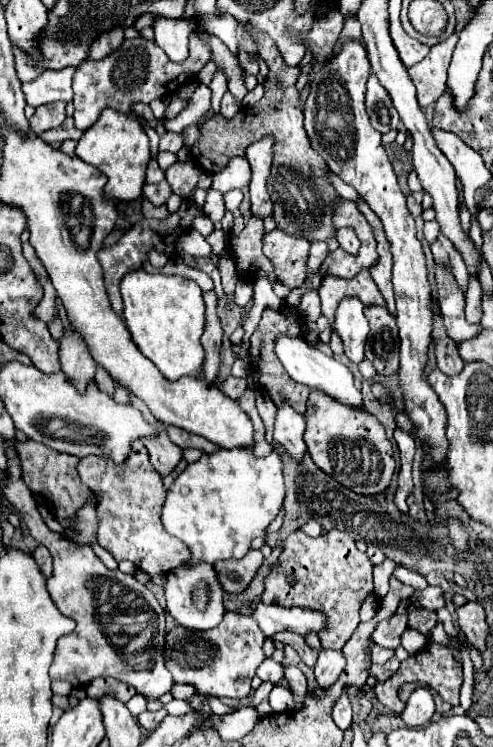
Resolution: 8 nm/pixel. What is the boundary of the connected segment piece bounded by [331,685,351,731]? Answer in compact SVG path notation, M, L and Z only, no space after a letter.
M349 685L344 687L343 693L335 703L335 707L333 707L333 721L335 721L335 725L339 727L339 729L347 729L347 727L351 727L351 703L349 703L349 698L347 696L347 688Z

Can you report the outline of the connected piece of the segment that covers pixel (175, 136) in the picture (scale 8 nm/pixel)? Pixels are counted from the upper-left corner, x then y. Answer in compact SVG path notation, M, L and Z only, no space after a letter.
M167 131L167 133L161 137L161 141L159 141L159 153L161 153L161 151L177 153L181 147L183 147L183 133Z

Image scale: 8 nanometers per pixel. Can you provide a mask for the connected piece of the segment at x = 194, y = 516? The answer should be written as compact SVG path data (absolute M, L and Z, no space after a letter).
M275 447L269 457L255 457L249 449L221 449L211 455L203 455L199 461L189 463L187 469L175 479L171 489L167 491L167 499L163 503L163 527L179 537L189 549L189 563L215 563L219 559L241 559L251 549L251 541L255 537L263 537L267 525L279 515L281 503L285 497L283 485L283 461L281 453L285 447Z

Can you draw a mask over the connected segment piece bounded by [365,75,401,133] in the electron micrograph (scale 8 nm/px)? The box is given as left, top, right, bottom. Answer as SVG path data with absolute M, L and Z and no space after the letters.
M375 75L369 77L367 81L367 113L371 117L371 125L379 133L387 133L391 129L399 129L399 113L395 111L389 93L381 87Z

